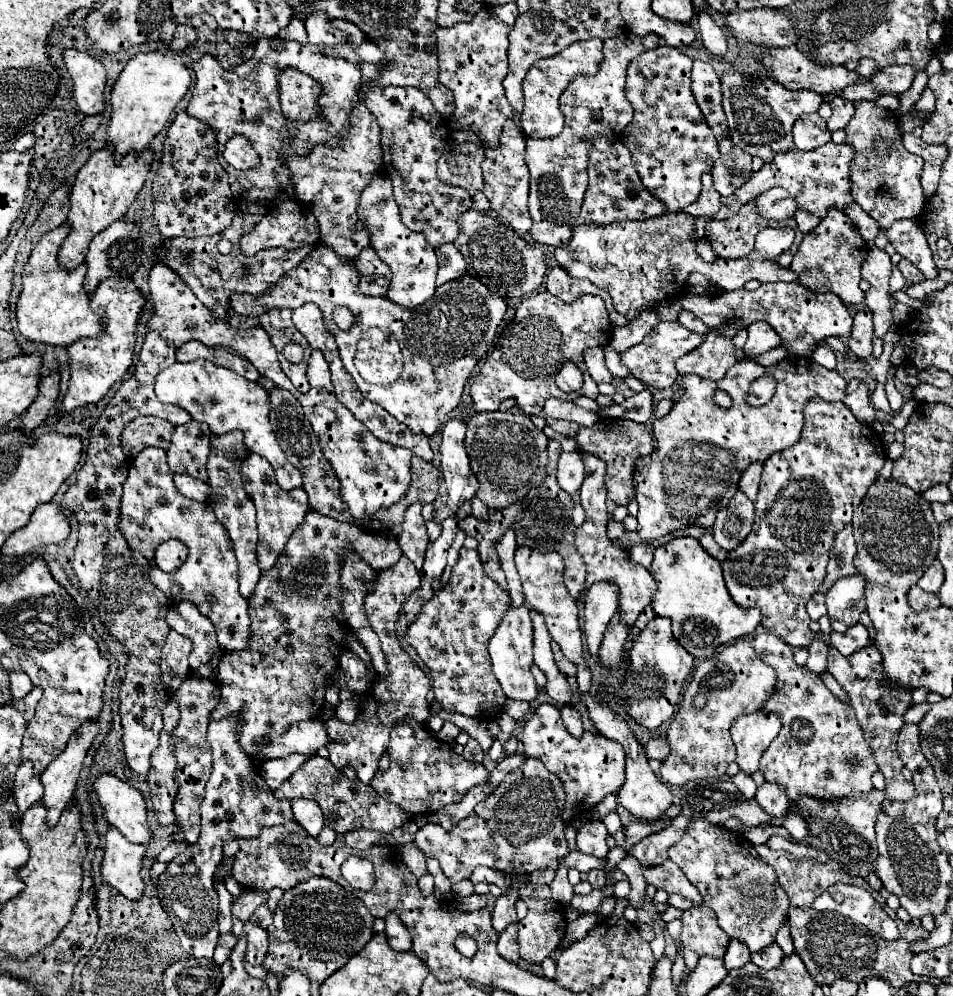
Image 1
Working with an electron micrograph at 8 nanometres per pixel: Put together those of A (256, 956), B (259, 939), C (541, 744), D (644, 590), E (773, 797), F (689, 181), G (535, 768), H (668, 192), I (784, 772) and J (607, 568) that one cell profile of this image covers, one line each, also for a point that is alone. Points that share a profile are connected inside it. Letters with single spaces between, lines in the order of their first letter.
A B
C
D J
E
F H
G
I

